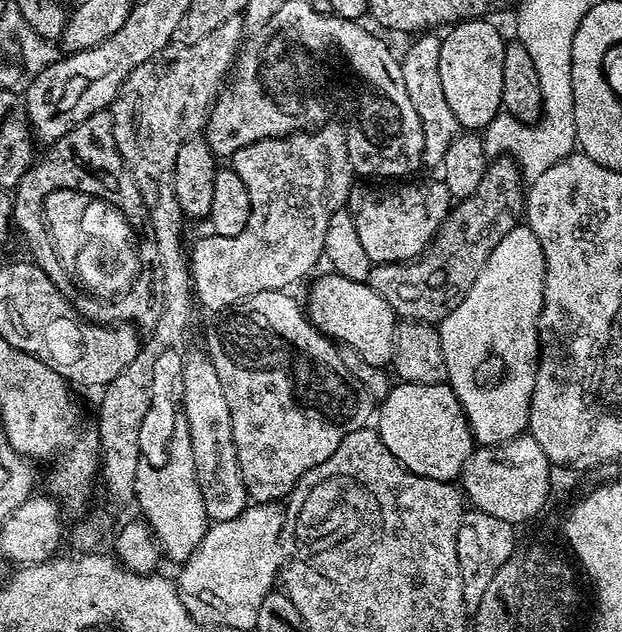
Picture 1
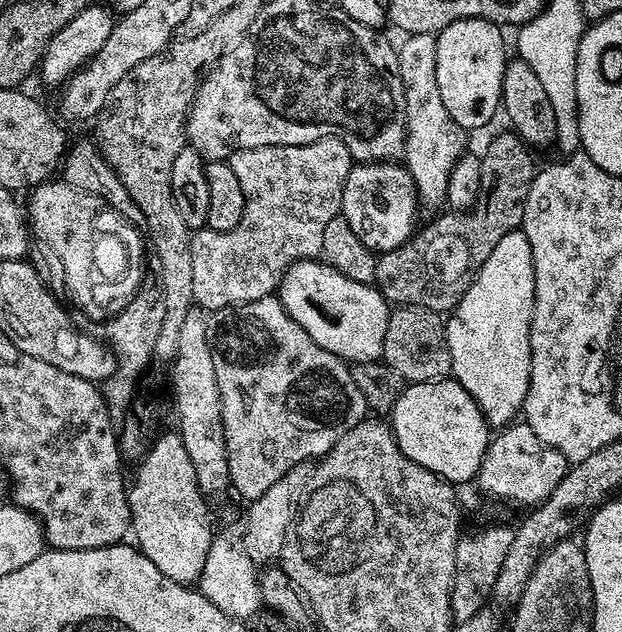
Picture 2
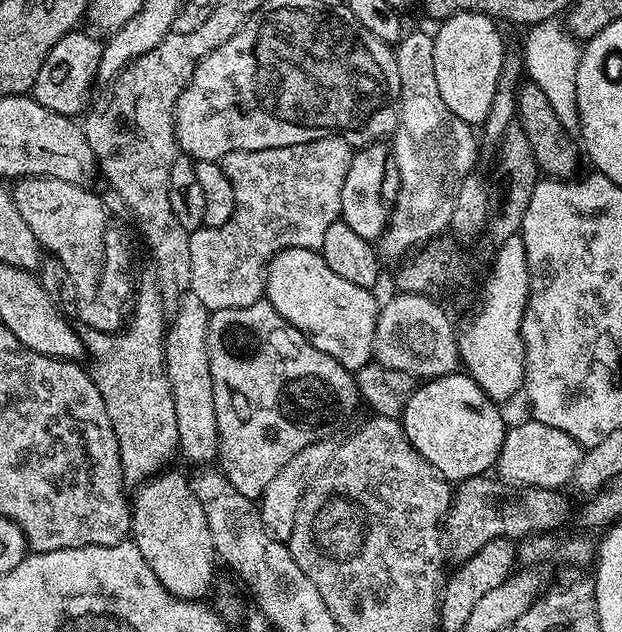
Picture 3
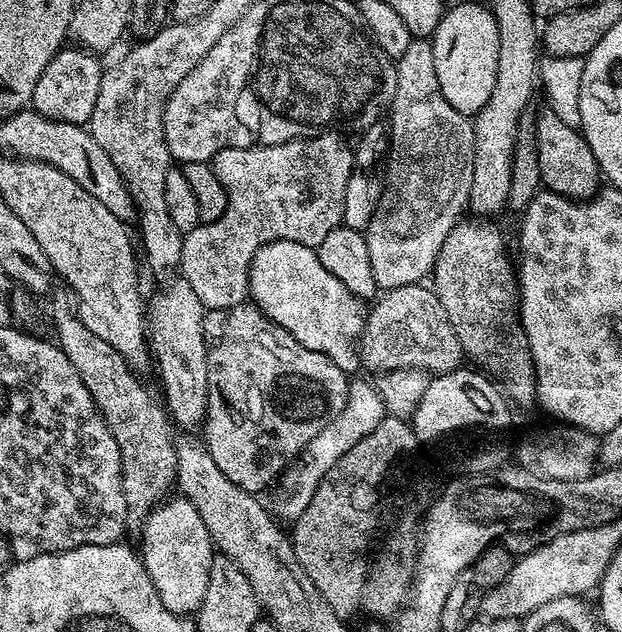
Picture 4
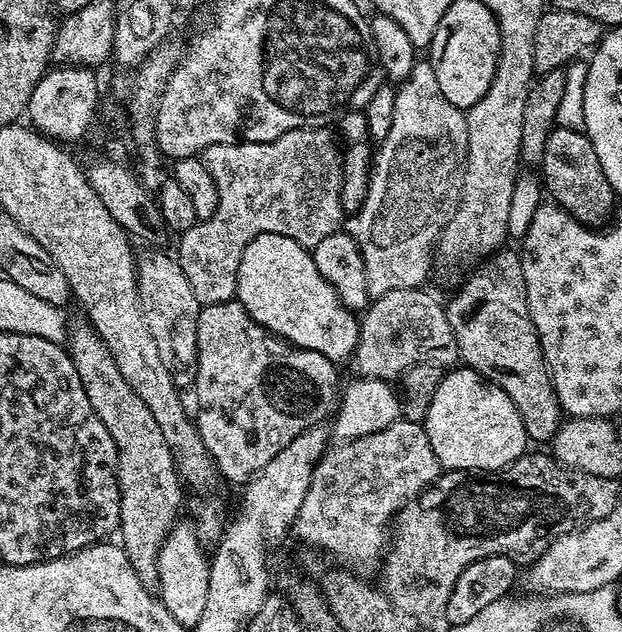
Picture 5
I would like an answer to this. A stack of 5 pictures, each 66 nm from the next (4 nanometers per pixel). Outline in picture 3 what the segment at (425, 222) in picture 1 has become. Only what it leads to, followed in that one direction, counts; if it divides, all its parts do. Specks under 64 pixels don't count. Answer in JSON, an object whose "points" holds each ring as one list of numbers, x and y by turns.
{"points":[[377,142,355,149,350,170,346,170,346,182,342,186,340,219,360,237,373,242,379,241,380,235,388,227,388,220,392,217,392,205,396,203,399,189,398,166,387,143]]}

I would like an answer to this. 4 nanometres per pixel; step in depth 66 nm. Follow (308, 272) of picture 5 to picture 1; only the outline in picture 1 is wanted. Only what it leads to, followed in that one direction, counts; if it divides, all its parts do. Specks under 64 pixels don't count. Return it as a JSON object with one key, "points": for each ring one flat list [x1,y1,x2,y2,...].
{"points":[[335,274,320,276,308,288,306,311,312,325,329,340,353,348,370,366,387,369,394,354,394,338,398,317,392,307,366,282,350,282]]}

